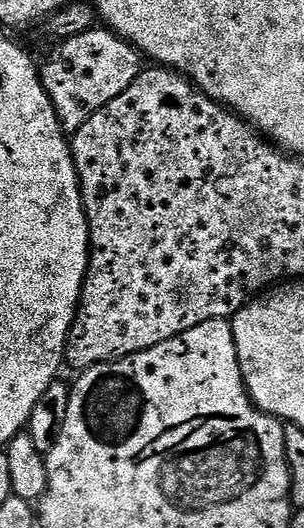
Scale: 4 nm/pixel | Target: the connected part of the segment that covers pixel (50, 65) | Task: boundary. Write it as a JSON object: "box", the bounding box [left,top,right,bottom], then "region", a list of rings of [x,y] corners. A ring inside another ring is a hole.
{"box":[40,26,144,134],"region":[[[95,26],[91,32],[76,34],[76,38],[61,41],[57,47],[58,49],[47,58],[46,65],[41,65],[40,75],[44,90],[62,124],[62,130],[67,134],[78,132],[80,126],[84,126],[84,122],[88,122],[88,118],[96,114],[96,110],[104,110],[104,106],[108,106],[112,98],[120,98],[120,94],[124,94],[124,90],[128,90],[128,86],[132,86],[132,82],[136,82],[136,78],[144,70],[142,53],[123,36],[117,36],[115,32],[102,26]]]}

